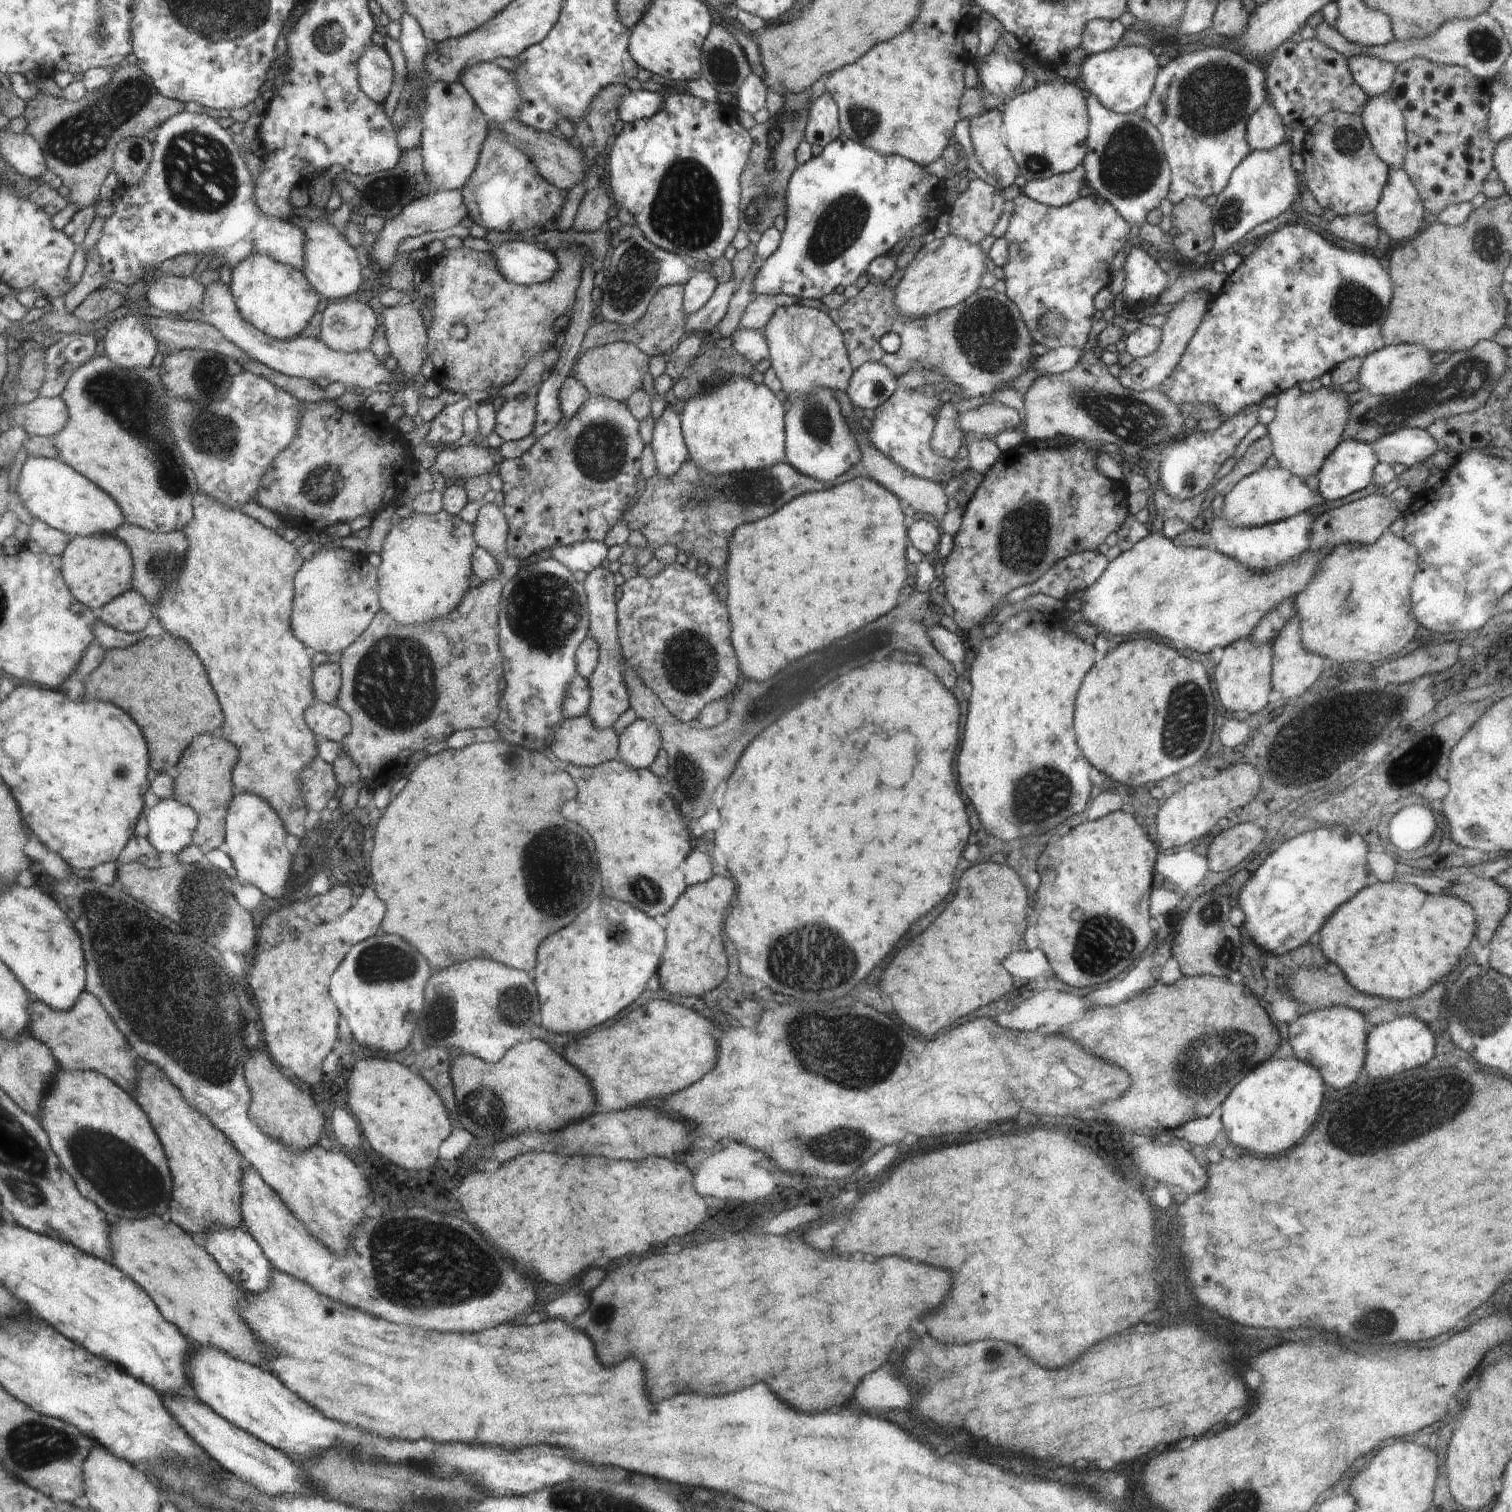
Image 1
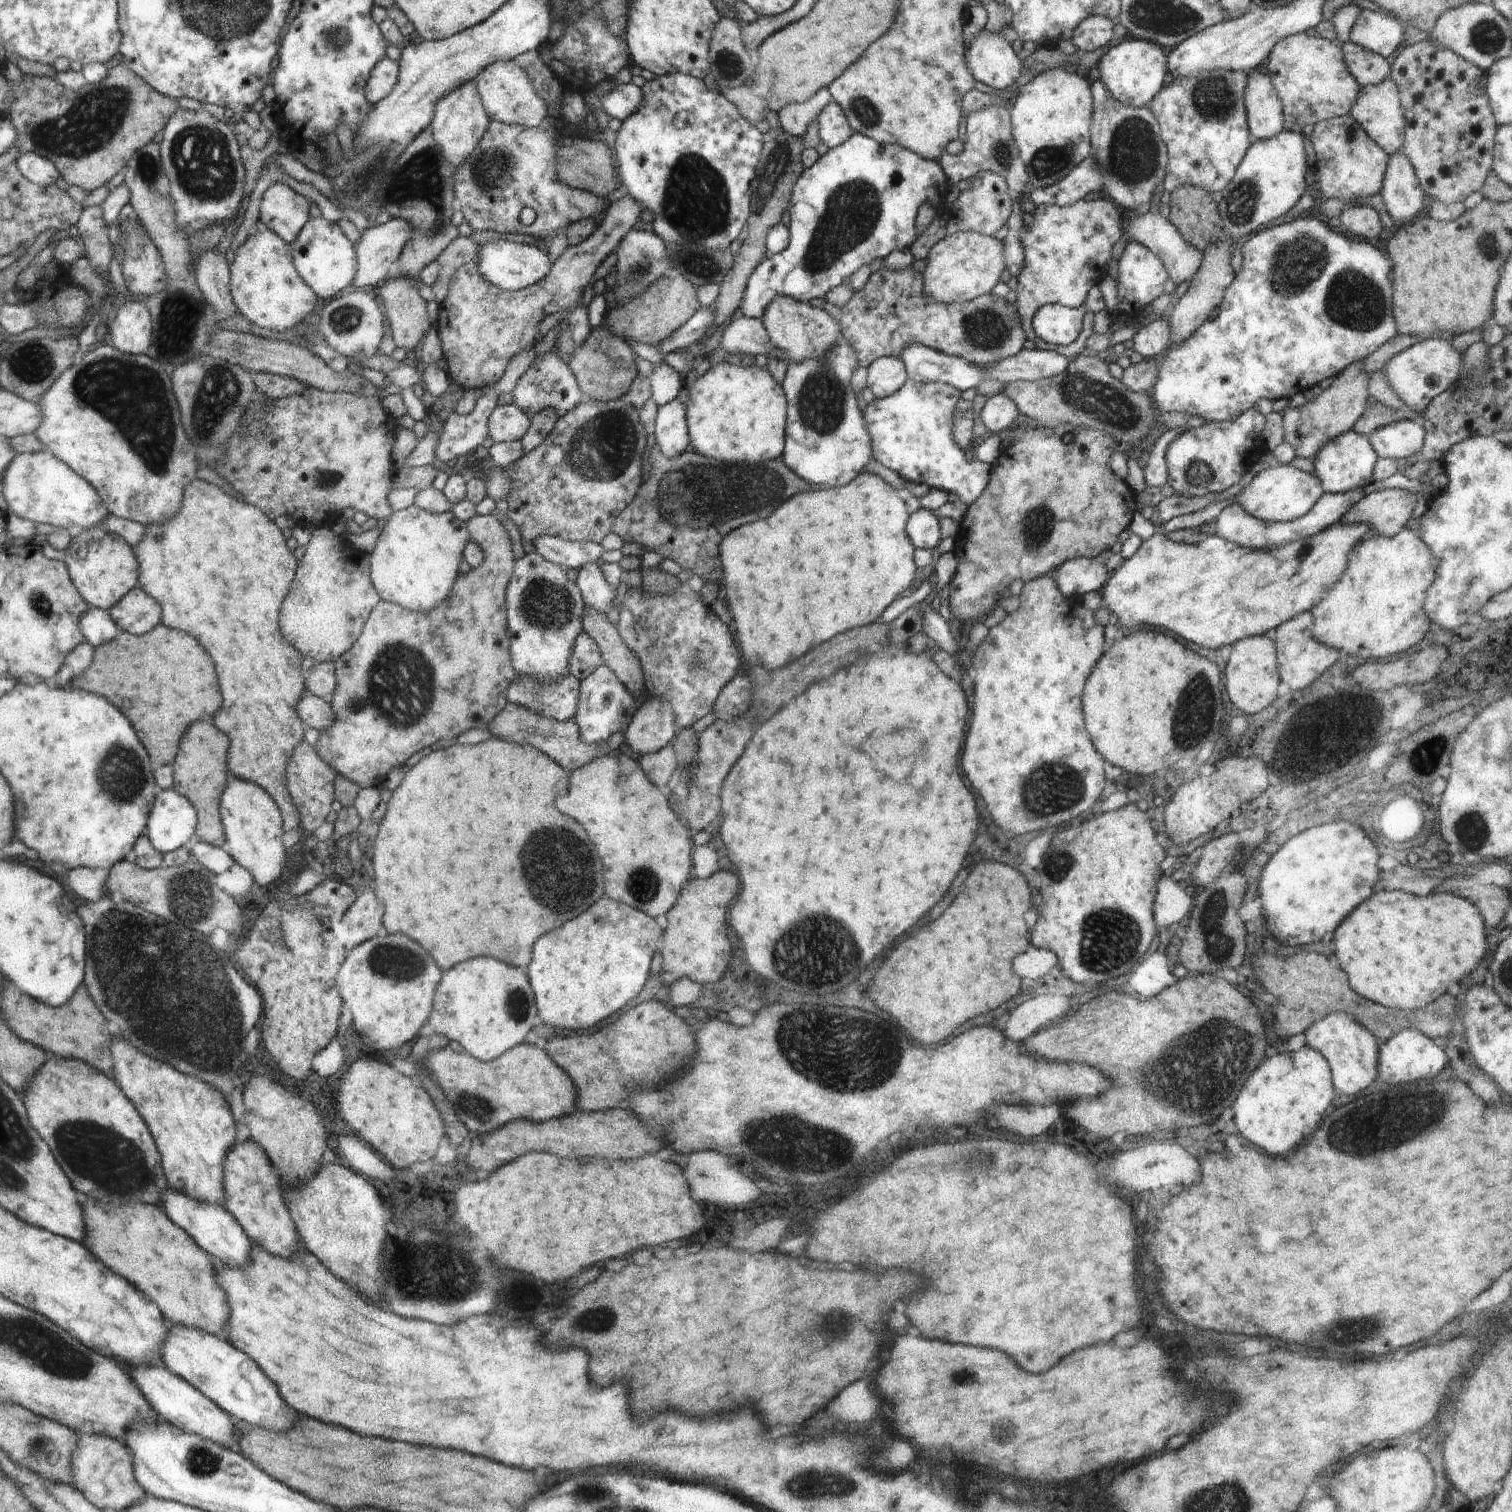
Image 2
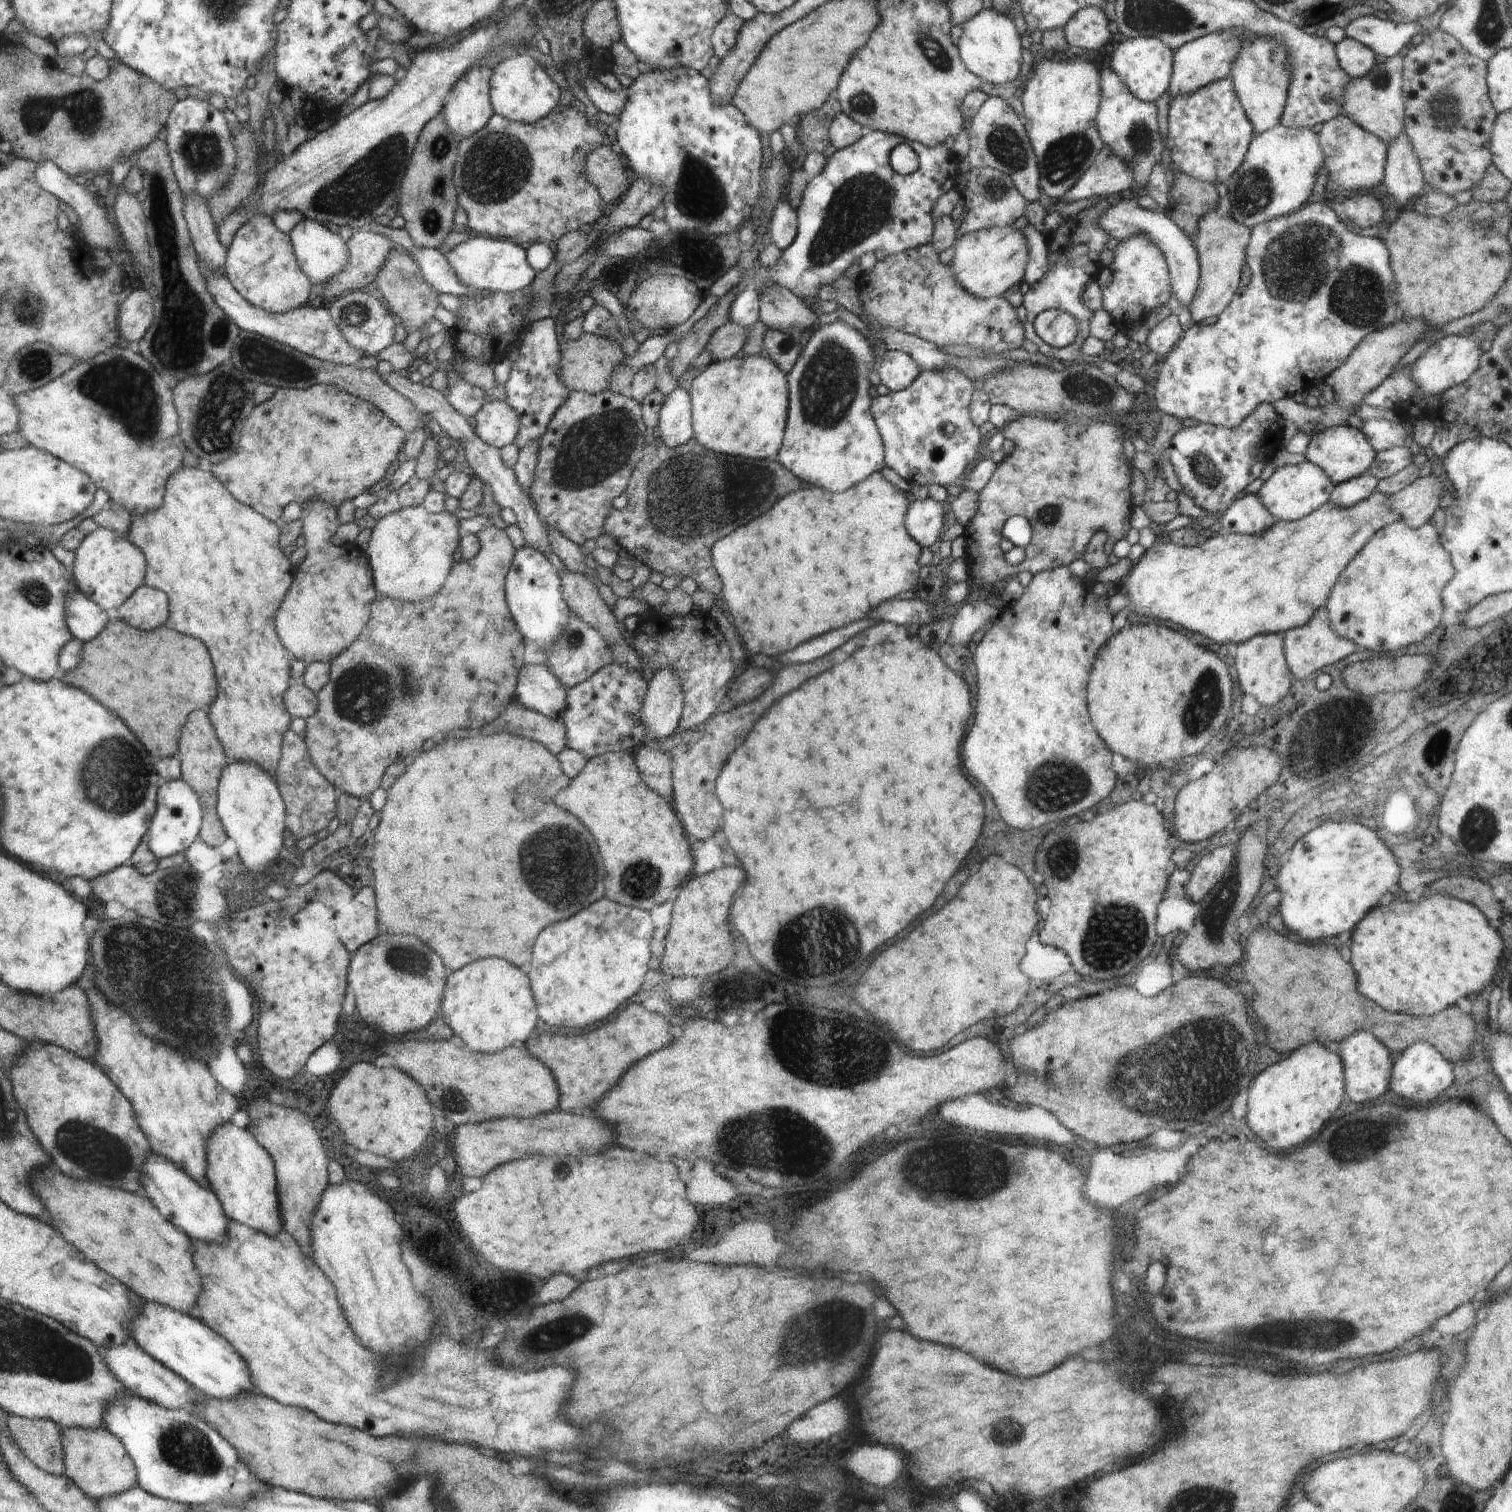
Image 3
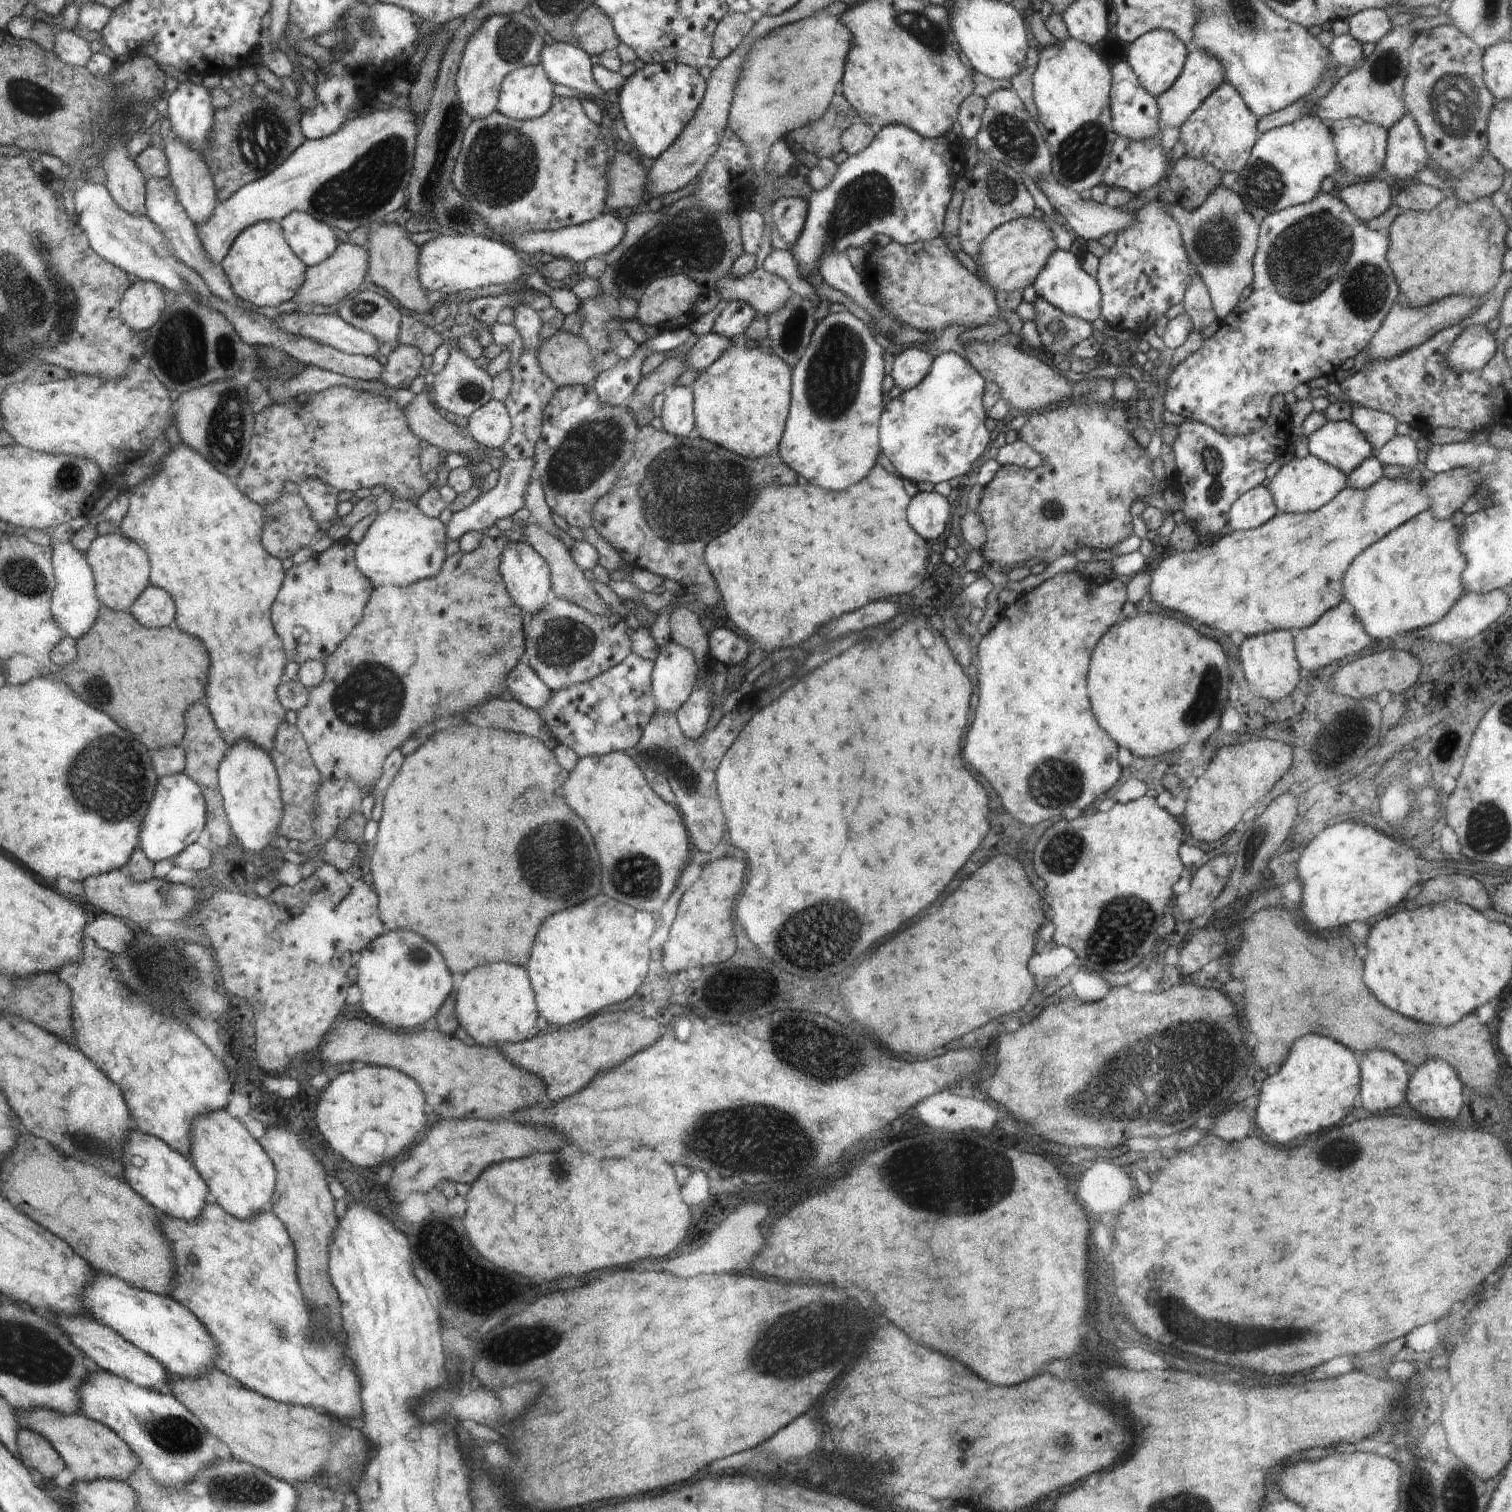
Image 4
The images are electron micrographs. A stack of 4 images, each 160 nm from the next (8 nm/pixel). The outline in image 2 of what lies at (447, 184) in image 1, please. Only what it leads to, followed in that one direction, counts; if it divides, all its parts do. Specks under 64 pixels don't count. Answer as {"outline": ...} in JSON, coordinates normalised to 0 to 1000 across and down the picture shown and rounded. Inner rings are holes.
{"outline":[[[312,53],[307,55],[302,60],[298,61],[290,67],[288,77],[284,85],[286,87],[286,92],[292,97],[295,106],[299,108],[304,108],[317,95],[324,81],[325,79],[321,74],[315,56]]]}

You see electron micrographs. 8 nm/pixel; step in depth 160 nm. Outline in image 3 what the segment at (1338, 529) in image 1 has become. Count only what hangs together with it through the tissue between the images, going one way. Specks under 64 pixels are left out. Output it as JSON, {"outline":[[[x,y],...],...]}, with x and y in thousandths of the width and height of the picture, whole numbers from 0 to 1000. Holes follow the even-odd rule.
{"outline":[[[941,313],[932,321],[924,326],[917,328],[917,331],[921,338],[927,340],[927,343],[931,345],[934,349],[942,348],[946,343],[950,340],[952,336],[952,329],[956,324],[954,317],[947,313]]]}

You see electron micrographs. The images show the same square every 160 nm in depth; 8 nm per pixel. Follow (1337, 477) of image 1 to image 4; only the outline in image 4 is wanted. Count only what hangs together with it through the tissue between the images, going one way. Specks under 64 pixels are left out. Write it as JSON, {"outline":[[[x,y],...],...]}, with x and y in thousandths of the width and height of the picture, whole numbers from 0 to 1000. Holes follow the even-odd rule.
{"outline":[[[894,278],[878,278],[864,288],[864,292],[866,301],[888,310],[890,313],[909,300],[902,286]]]}

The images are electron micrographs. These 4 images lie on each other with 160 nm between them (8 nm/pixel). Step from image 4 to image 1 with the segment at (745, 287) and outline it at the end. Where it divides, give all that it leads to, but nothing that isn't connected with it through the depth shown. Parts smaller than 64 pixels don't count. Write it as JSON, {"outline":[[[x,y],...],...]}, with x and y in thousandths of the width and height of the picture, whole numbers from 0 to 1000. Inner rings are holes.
{"outline":[[[532,202],[515,202],[505,220],[510,243],[517,251],[520,265],[525,265],[540,256],[560,259],[565,249],[561,230],[554,214],[546,207]]]}

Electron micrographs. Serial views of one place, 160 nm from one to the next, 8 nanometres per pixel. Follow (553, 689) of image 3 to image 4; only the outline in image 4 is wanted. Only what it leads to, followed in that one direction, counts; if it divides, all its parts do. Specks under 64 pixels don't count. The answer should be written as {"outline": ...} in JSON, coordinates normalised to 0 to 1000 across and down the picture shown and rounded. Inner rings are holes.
{"outline":[[[347,436],[337,444],[334,454],[335,461],[354,470],[361,466],[366,458]]]}

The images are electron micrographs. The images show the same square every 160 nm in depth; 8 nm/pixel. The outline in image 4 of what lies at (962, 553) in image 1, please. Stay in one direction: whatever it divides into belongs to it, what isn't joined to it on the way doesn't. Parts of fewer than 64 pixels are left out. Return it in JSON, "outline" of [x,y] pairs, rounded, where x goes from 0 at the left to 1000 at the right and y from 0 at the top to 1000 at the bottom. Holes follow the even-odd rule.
{"outline":[[[715,266],[704,267],[699,269],[698,271],[692,271],[690,272],[685,273],[680,278],[679,281],[673,286],[675,291],[682,295],[689,304],[689,307],[684,310],[679,311],[673,308],[662,308],[657,317],[651,321],[651,325],[647,335],[646,339],[648,341],[651,348],[652,348],[653,356],[650,362],[649,366],[652,373],[657,376],[662,377],[665,374],[671,374],[673,372],[680,372],[680,370],[688,370],[689,372],[694,374],[699,368],[704,366],[709,366],[713,361],[720,361],[723,364],[735,364],[735,362],[745,356],[749,353],[747,335],[752,331],[759,331],[763,331],[769,328],[771,323],[773,321],[773,317],[766,318],[762,312],[761,304],[759,302],[759,298],[749,289],[749,286],[745,284],[745,274],[745,271],[741,268],[735,269],[732,267]]]}

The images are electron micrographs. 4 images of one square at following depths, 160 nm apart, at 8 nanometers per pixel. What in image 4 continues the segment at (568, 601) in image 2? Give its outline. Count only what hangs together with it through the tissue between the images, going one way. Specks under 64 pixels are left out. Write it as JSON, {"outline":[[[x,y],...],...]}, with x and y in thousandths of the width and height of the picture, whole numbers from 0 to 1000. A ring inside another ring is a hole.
{"outline":[[[345,357],[337,358],[337,361],[334,362],[333,367],[331,368],[331,376],[332,382],[334,384],[334,388],[339,396],[340,400],[347,403],[348,407],[360,403],[362,400],[361,394],[364,392],[364,380],[363,378],[363,372],[353,360],[350,360]]]}

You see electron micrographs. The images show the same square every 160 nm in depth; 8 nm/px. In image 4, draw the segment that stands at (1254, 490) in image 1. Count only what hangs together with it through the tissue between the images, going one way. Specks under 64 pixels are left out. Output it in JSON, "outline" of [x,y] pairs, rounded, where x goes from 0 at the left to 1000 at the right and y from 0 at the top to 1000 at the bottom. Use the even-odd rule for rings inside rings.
{"outline":[[[869,301],[858,303],[852,302],[850,307],[847,308],[845,312],[839,320],[843,333],[845,337],[851,339],[869,339],[874,335],[878,333],[887,324],[891,322],[892,314],[888,312],[888,310],[878,307]]]}

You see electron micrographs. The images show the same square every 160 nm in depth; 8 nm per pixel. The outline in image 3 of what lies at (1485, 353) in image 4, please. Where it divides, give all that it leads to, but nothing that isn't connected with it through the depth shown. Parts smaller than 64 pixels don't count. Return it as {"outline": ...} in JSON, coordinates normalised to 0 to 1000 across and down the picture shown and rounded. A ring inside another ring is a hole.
{"outline":[[[956,222],[948,226],[933,242],[940,261],[952,261],[960,255],[967,254],[978,245],[980,231],[979,226],[971,222]]]}

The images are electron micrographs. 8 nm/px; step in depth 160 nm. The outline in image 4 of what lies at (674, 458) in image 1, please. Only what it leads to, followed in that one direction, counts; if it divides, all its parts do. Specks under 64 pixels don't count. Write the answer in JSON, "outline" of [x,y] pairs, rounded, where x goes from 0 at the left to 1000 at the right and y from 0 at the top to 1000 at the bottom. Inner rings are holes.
{"outline":[[[450,254],[444,255],[440,259],[438,270],[438,284],[446,288],[455,289],[460,284],[458,274],[458,259]]]}

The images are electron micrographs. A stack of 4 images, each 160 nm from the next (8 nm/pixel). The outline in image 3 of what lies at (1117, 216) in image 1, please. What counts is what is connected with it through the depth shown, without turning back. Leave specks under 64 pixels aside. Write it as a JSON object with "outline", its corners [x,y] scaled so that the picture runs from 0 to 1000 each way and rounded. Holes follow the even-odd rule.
{"outline":[[[729,132],[726,135],[720,137],[712,142],[712,144],[706,144],[704,148],[698,153],[690,155],[694,163],[694,178],[692,183],[677,195],[677,202],[679,205],[679,211],[677,214],[678,224],[687,229],[688,234],[694,237],[698,237],[702,241],[708,241],[716,237],[715,229],[721,223],[720,213],[723,206],[721,206],[716,199],[718,189],[726,183],[729,179],[728,167],[731,165],[733,155],[725,147],[725,144],[734,136]],[[693,204],[701,204],[708,208],[713,214],[714,218],[709,228],[704,229],[696,229],[692,228],[685,219],[684,212],[688,206]]]}

